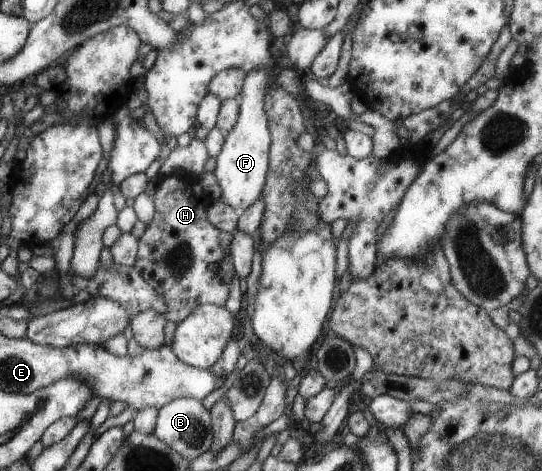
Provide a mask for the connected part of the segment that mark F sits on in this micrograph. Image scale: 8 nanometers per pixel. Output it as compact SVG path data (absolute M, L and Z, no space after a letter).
M252 69L245 77L239 95L239 119L235 127L228 131L221 153L216 157L214 175L221 188L220 201L231 205L242 213L262 196L270 166L270 145L272 143L267 115L265 115L265 93L269 86L271 69Z

